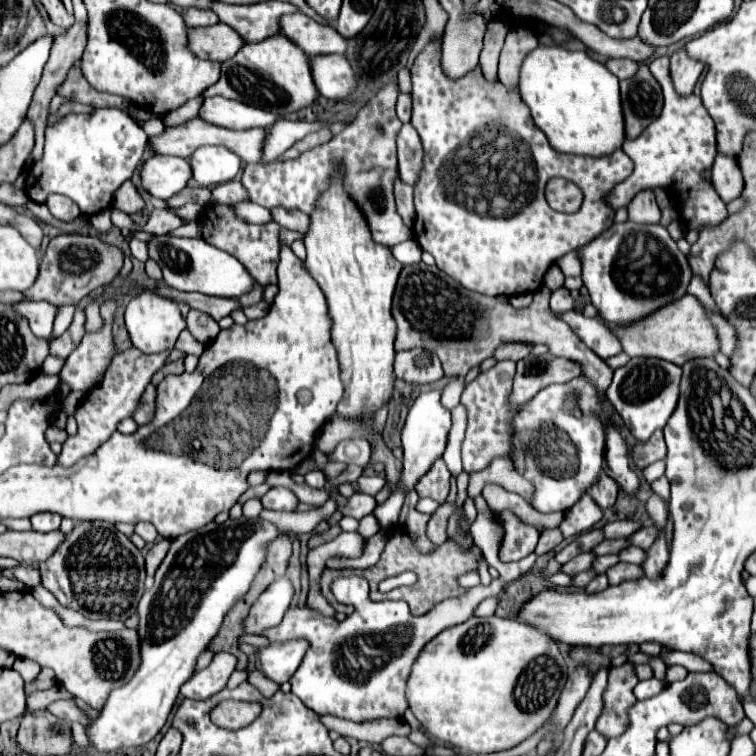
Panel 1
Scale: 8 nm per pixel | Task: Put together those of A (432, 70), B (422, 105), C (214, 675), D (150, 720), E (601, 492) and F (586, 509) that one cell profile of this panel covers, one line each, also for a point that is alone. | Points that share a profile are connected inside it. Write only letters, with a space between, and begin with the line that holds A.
A B
C
D
E
F

